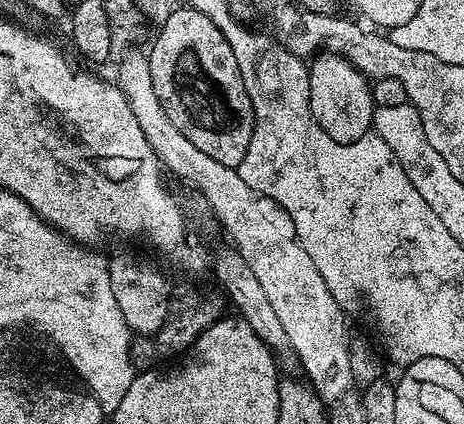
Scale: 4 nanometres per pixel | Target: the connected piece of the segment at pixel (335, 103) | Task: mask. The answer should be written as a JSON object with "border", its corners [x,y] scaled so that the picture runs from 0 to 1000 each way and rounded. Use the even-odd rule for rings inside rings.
{"border":[[[694,125],[666,151],[668,170],[668,255],[698,314],[735,337],[769,337],[776,323],[800,316],[810,281],[806,233],[797,224],[800,198],[791,184],[733,130]]]}

